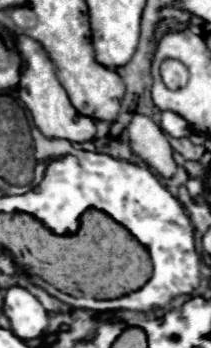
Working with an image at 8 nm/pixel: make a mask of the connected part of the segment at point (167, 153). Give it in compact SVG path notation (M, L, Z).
M135 113L129 127L129 145L131 149L159 175L173 177L175 175L175 161L173 161L173 149L167 141L167 135L159 129L159 125L147 117Z

